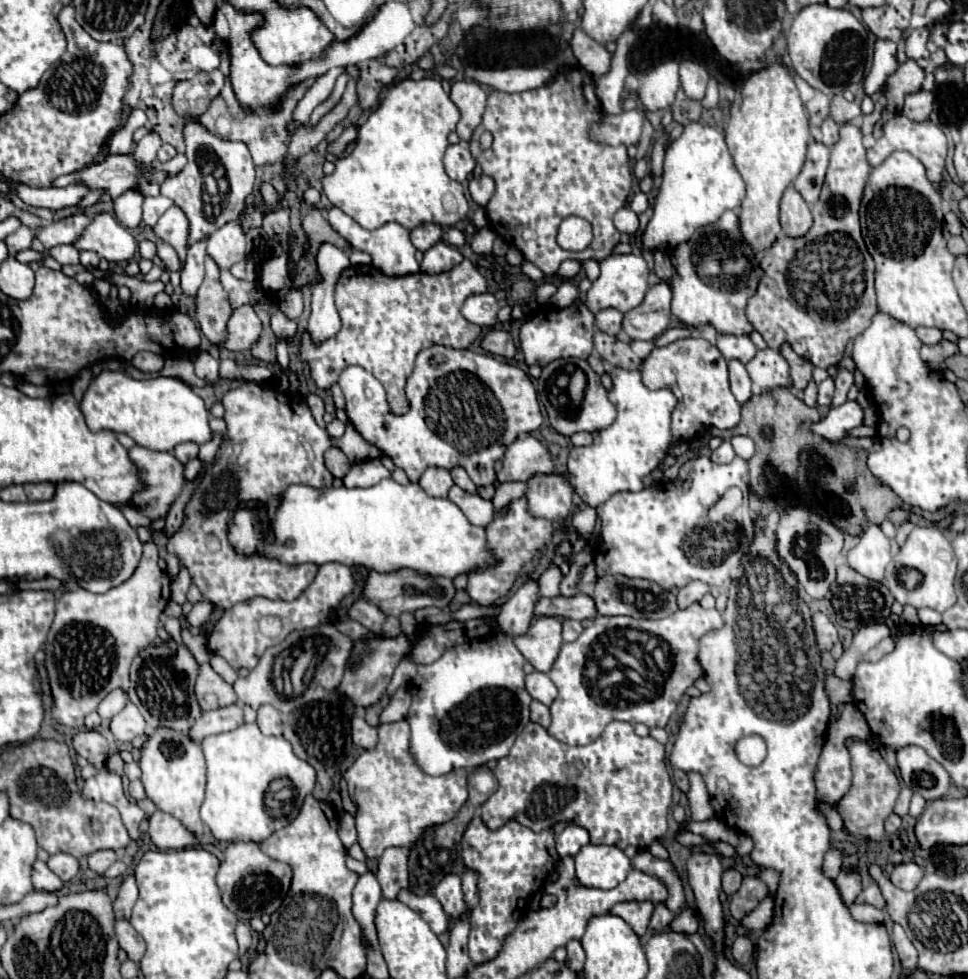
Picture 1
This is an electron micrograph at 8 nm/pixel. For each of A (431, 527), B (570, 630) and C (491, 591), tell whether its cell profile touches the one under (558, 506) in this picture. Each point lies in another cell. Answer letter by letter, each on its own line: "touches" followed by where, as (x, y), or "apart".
A: apart
B: apart
C: touches (535, 516)

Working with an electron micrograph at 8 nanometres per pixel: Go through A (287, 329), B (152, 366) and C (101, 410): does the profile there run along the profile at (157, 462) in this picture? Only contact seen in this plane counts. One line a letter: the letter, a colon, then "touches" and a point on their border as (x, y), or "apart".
A: apart
B: apart
C: touches (152, 450)

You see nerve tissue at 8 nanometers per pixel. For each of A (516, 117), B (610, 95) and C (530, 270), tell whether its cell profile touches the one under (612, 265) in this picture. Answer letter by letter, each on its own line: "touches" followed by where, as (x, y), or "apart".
A: touches (605, 258)
B: apart
C: apart

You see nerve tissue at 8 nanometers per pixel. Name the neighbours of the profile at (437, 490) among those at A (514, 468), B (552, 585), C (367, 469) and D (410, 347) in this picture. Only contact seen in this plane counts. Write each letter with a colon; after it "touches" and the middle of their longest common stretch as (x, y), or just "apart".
A: apart
B: apart
C: apart
D: apart

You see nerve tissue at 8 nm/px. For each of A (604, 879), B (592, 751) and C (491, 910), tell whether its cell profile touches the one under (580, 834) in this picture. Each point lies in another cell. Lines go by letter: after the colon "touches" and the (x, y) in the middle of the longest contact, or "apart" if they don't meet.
A: touches (580, 849)
B: touches (583, 827)
C: touches (554, 847)

